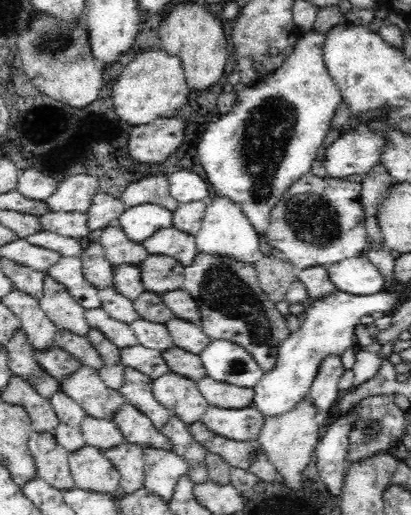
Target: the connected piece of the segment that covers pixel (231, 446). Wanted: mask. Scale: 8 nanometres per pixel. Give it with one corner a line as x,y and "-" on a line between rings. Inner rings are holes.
201,420
188,425
188,428
196,442
208,452
221,456
232,468
249,470
256,452
260,449
258,440
238,442
218,436
208,430

